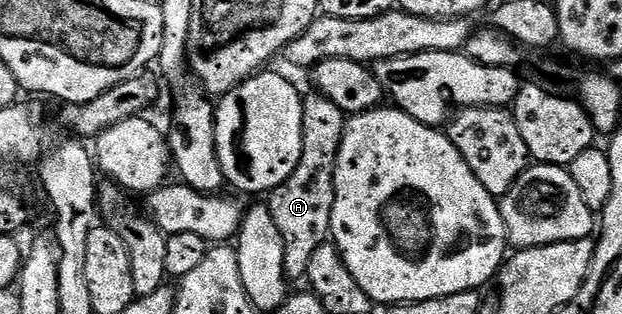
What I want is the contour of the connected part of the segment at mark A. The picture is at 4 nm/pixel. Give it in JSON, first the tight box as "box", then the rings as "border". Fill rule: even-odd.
{"box":[267,91,347,283],"border":[[[316,91],[310,94],[301,103],[303,151],[299,163],[289,178],[267,197],[275,227],[279,227],[279,235],[283,235],[285,276],[293,283],[305,277],[311,255],[315,255],[315,250],[330,240],[331,211],[335,207],[335,163],[347,124],[346,113],[335,107],[331,99]]]}

